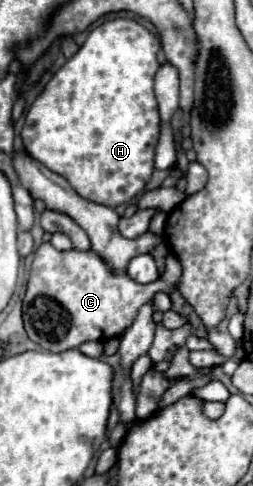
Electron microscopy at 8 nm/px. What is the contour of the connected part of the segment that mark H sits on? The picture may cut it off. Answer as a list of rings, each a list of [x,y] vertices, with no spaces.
[[[112,19],[96,27],[26,113],[20,135],[28,155],[62,175],[88,201],[116,207],[138,195],[154,171],[154,149],[160,135],[158,101],[154,97],[154,75],[160,69],[158,51],[158,37],[132,19]]]

